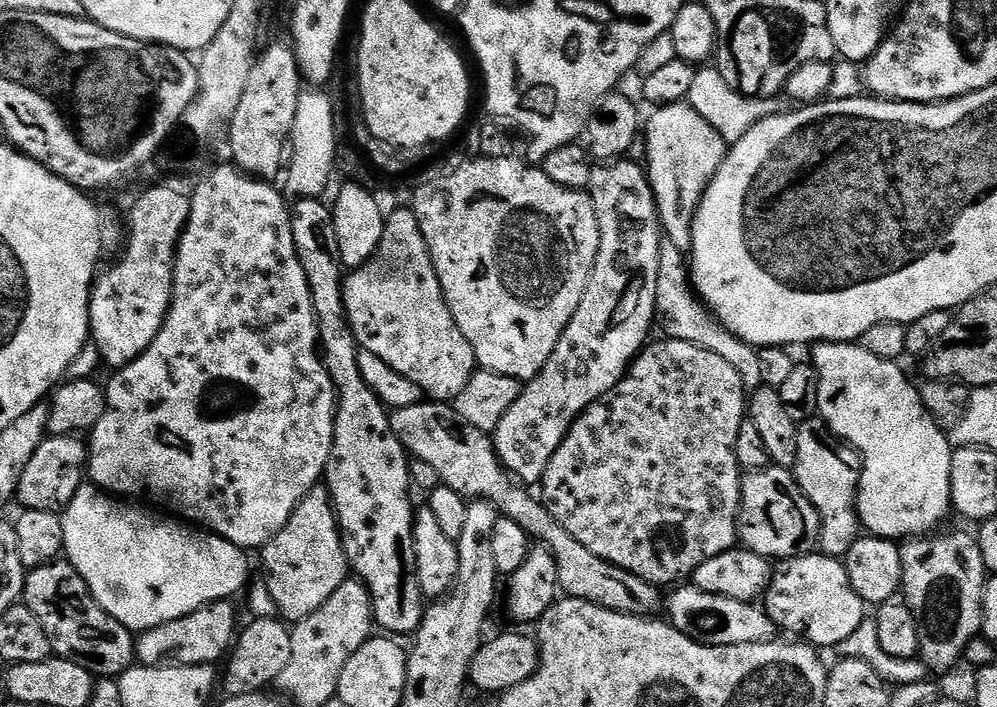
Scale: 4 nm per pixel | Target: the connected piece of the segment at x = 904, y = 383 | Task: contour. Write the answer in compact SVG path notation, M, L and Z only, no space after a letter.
M820 342L811 349L811 363L814 365L817 374L820 376L818 382L818 406L820 407L818 416L828 425L828 429L839 436L845 444L851 444L862 457L862 471L860 473L860 494L858 497L858 511L860 514L860 523L871 535L881 536L887 540L897 542L903 541L905 538L924 538L929 534L935 533L936 528L944 519L947 518L948 512L953 511L952 495L950 494L950 462L952 461L952 453L954 451L949 437L946 435L945 429L939 428L934 422L934 418L930 418L930 414L926 410L926 406L920 397L920 388L912 385L908 381L908 376L899 367L899 363L883 360L874 354L870 354L870 350L861 348L856 342Z

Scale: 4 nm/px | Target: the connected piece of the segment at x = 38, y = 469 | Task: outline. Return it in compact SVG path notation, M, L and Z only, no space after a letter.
M49 435L34 452L34 458L30 458L30 463L22 474L22 482L18 482L15 499L20 500L19 507L24 510L63 513L74 498L74 494L78 494L78 490L85 483L87 467L88 446L79 435Z

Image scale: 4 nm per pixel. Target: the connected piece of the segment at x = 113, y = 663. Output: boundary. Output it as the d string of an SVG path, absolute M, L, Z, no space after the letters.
M61 558L31 569L24 578L22 603L38 614L38 622L50 638L53 653L59 659L78 662L96 678L118 678L136 660L136 636L122 622L110 618L88 592L78 570Z

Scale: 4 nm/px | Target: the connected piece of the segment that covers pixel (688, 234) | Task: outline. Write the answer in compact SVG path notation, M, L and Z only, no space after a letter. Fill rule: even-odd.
M688 102L665 104L657 107L652 117L646 120L646 140L648 136L648 164L646 175L656 195L656 208L660 212L660 222L667 239L683 250L691 249L692 226L696 222L696 211L700 209L700 200L708 184L716 177L716 172L724 162L726 143L718 130L702 118Z

